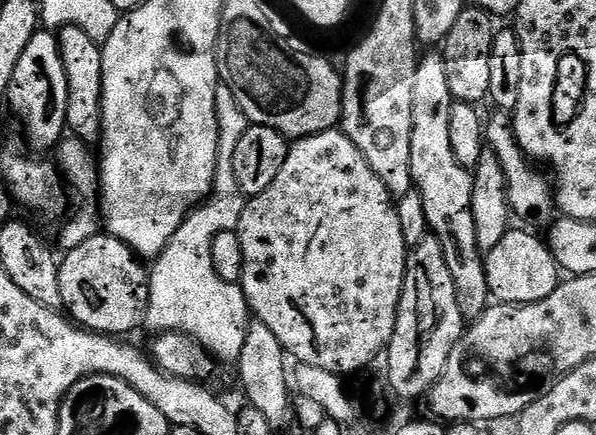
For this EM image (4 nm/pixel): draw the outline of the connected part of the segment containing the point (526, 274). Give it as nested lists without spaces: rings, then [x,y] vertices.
[[[522,226],[511,227],[504,238],[500,238],[500,243],[485,253],[488,290],[497,303],[535,304],[548,298],[548,294],[552,294],[552,290],[559,286],[560,269],[549,243],[543,237],[541,240],[530,232],[533,231]]]

